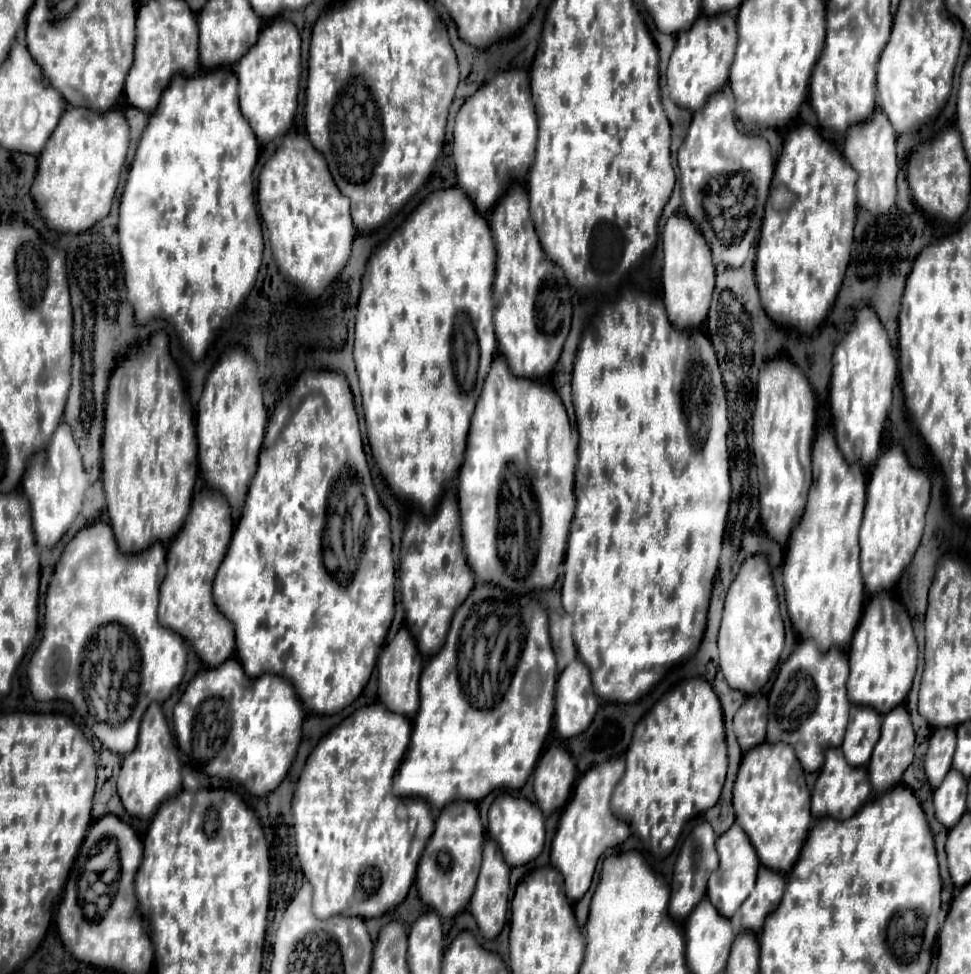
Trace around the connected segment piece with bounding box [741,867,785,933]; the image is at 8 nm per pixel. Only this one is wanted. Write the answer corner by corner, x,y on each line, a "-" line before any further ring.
761,867
753,895
749,895
749,899
745,899
745,907
741,907
741,927
759,933
765,917
781,901
783,889
785,875
777,875
777,871
765,871
765,867

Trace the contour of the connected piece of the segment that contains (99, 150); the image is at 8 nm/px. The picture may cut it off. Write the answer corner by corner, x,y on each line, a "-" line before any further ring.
69,107
39,155
39,171
31,189
45,223
57,231
79,233
107,217
127,147
129,123
121,109
97,115
85,107

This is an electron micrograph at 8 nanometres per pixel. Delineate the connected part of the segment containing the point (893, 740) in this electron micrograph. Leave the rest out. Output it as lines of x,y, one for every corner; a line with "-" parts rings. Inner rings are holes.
897,705
893,711
889,711
889,715
883,715
881,737
875,745
871,761
869,761
869,781
871,781
875,793
889,791
897,783
901,783
903,771
913,761
913,745
915,745
915,731
913,731
913,725
911,725
909,711
905,709
905,705

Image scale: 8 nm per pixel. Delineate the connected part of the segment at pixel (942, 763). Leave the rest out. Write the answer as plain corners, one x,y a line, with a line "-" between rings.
933,731
929,751
925,755
925,775
931,787
939,787
947,771
951,769
955,751
955,731

